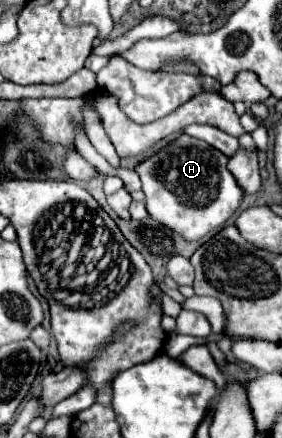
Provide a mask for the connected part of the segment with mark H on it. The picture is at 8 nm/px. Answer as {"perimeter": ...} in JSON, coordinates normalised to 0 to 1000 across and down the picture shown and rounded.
{"perimeter":[[[663,304],[479,377],[507,418],[521,486],[663,550],[699,550],[784,518],[855,468],[862,441],[805,386],[805,358]]]}

